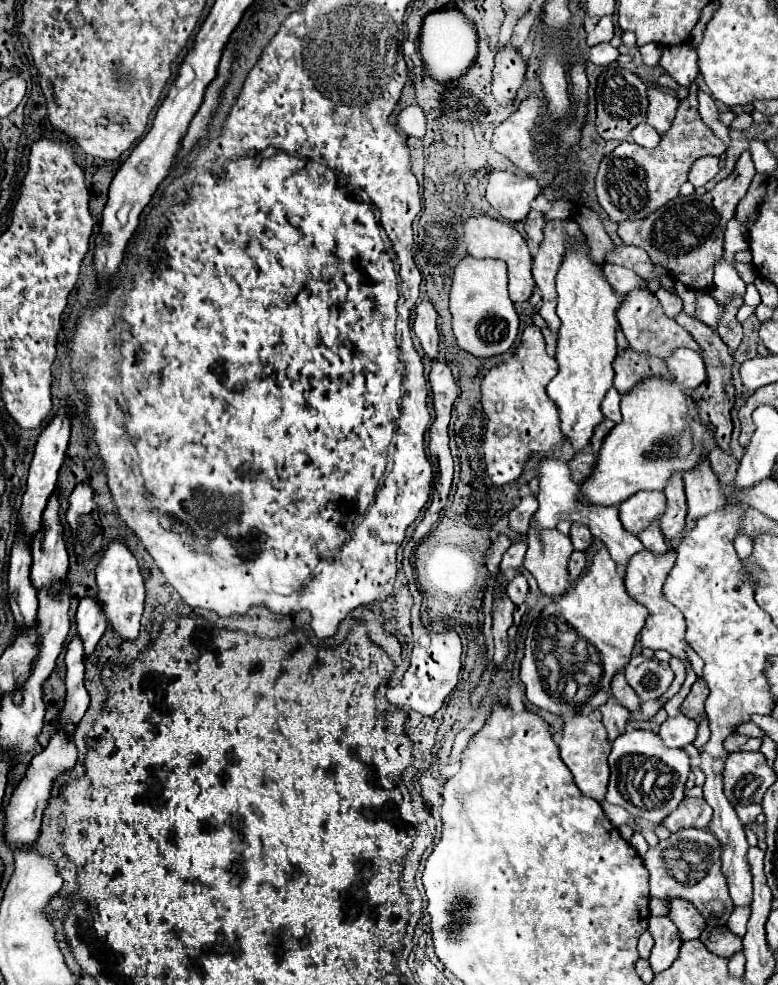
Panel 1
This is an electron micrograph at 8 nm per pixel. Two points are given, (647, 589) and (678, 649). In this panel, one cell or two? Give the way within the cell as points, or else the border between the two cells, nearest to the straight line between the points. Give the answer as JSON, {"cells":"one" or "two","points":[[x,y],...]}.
{"cells":"one","points":[[666,623]]}

